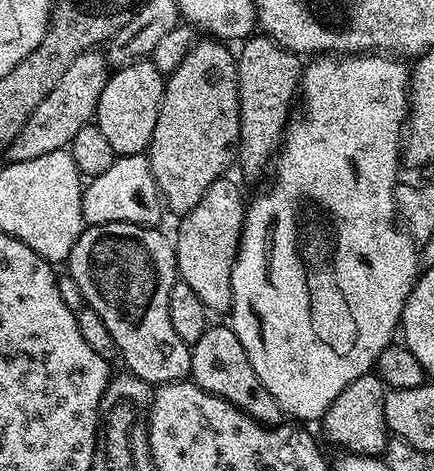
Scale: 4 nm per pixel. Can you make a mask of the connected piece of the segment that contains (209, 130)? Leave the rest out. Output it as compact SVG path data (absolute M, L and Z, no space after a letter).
M205 36L200 40L194 41L193 47L187 52L185 59L179 64L179 68L175 68L168 77L165 78L165 91L161 97L161 107L159 108L159 120L155 120L155 132L149 141L147 157L149 159L149 167L155 176L157 186L161 190L161 196L166 207L169 206L177 213L177 216L188 214L191 208L195 208L195 204L199 204L199 200L203 200L203 196L207 192L207 188L211 188L211 184L215 184L217 178L222 177L226 173L225 170L229 165L234 165L235 159L239 154L239 143L241 140L241 113L239 112L239 88L237 87L237 60L234 51L229 51L230 47L224 41L214 40L212 37Z

